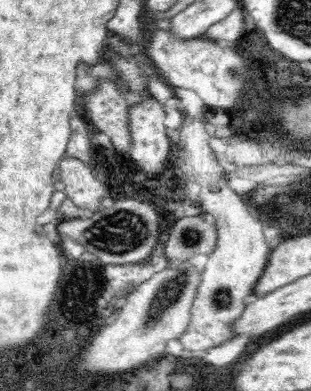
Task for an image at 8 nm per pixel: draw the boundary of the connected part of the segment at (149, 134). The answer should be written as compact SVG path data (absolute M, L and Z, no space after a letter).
M145 95L144 99L135 101L126 108L126 130L130 138L128 156L139 166L143 166L145 172L161 172L167 168L170 160L172 142L169 140L167 127L164 125L165 117L166 113L151 95Z

